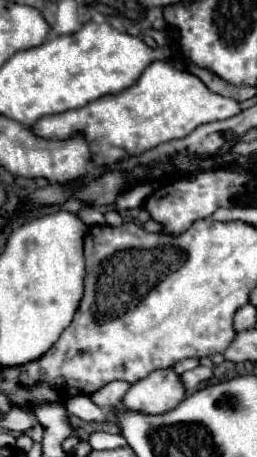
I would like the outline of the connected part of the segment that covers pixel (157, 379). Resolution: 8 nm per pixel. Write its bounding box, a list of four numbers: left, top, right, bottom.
[117,368,185,414]

